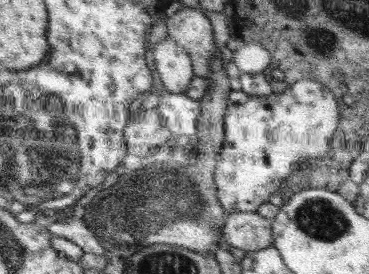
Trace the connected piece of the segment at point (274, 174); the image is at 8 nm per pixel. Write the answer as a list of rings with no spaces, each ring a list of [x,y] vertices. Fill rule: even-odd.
[[[297,81],[291,89],[281,95],[267,97],[251,97],[243,90],[232,90],[227,96],[226,112],[223,117],[224,141],[219,151],[219,161],[215,165],[214,181],[218,201],[222,203],[225,212],[229,214],[241,212],[257,212],[269,197],[278,192],[280,183],[293,172],[295,165],[305,162],[315,162],[323,158],[331,148],[331,136],[339,124],[339,113],[335,99],[327,87],[321,87],[317,81]]]

